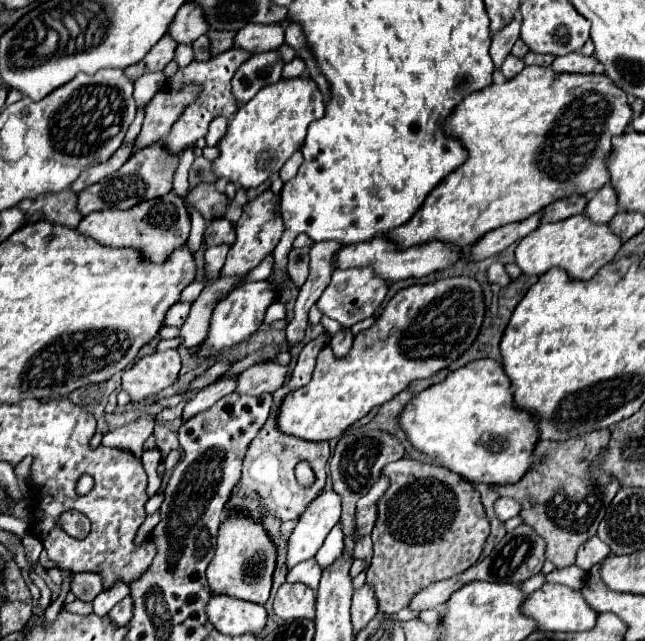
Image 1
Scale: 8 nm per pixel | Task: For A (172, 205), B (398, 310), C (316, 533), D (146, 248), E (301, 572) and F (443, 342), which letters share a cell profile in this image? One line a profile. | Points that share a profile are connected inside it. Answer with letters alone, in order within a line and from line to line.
A D
B F
C
E

